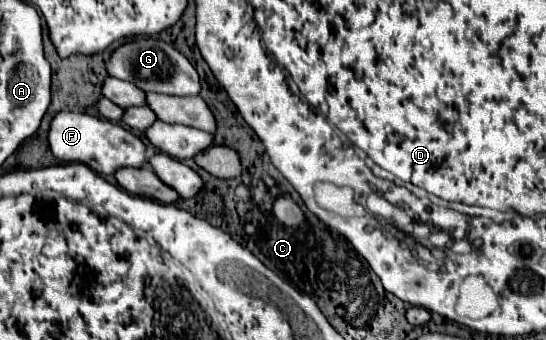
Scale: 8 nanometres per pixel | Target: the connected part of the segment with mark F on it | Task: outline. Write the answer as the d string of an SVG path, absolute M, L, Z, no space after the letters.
M59 112L51 120L47 140L49 140L51 152L57 160L87 164L91 170L95 170L103 176L115 174L115 170L121 166L139 168L139 166L147 164L145 144L137 136L133 136L129 130L125 130L119 124L113 124L105 118L81 114L81 112Z

